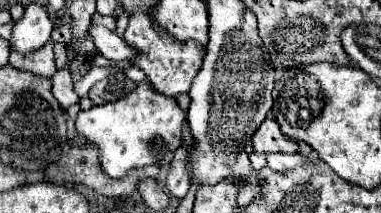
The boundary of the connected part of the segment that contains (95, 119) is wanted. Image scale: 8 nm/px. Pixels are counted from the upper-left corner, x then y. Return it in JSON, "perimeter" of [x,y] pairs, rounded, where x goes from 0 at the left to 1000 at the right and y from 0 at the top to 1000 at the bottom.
{"perimeter":[[[365,390],[360,418],[297,484],[249,493],[234,521],[213,521],[197,559],[197,606],[228,671],[260,700],[260,784],[291,840],[318,840],[349,793],[386,775],[423,784],[454,756],[459,700],[475,681],[475,577],[491,531],[470,512],[459,455],[438,455],[396,418],[386,390]]]}

